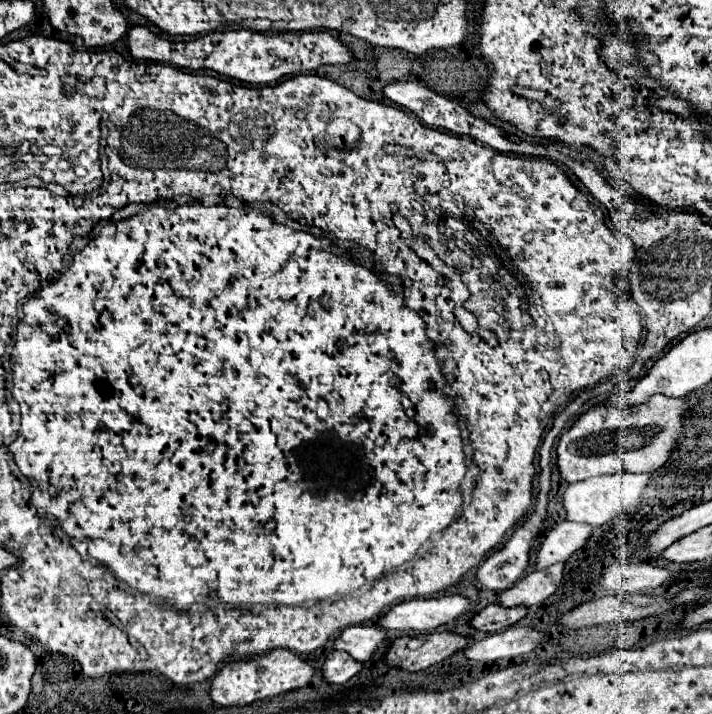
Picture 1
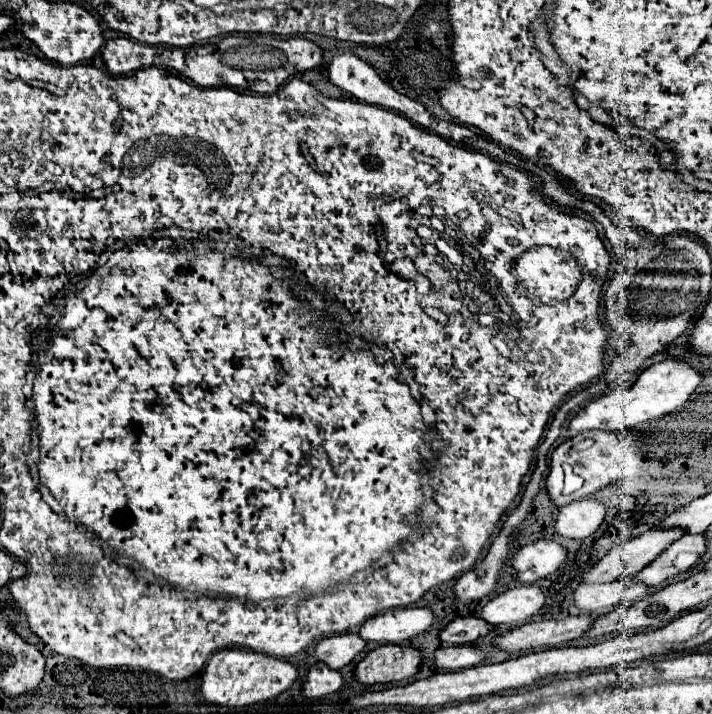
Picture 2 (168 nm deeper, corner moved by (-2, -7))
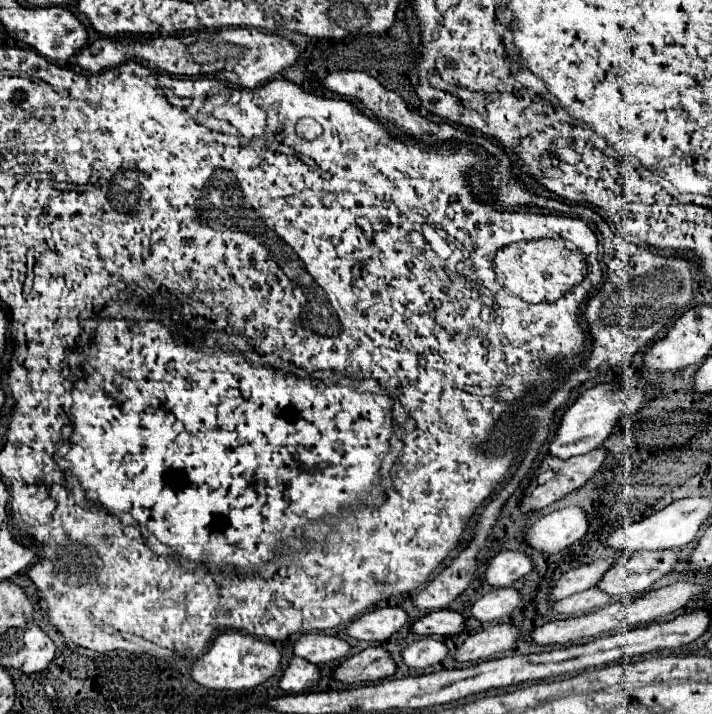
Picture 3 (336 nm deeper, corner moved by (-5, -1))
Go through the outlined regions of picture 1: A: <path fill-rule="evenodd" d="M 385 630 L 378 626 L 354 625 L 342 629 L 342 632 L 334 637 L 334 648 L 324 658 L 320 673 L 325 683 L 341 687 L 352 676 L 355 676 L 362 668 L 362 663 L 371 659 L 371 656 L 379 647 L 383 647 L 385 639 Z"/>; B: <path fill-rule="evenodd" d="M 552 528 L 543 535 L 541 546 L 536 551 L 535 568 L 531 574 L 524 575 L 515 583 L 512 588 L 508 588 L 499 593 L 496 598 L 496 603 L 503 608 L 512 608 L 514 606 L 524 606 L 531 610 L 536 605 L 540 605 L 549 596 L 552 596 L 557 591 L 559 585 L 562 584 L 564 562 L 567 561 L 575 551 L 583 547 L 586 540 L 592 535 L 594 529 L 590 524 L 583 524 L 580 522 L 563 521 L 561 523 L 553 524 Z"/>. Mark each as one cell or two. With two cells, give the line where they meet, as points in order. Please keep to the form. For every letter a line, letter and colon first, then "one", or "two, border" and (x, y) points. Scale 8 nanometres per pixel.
A: two, border (335, 649), (344, 650), (362, 662)
B: two, border (563, 563), (557, 562), (543, 569), (536, 569)

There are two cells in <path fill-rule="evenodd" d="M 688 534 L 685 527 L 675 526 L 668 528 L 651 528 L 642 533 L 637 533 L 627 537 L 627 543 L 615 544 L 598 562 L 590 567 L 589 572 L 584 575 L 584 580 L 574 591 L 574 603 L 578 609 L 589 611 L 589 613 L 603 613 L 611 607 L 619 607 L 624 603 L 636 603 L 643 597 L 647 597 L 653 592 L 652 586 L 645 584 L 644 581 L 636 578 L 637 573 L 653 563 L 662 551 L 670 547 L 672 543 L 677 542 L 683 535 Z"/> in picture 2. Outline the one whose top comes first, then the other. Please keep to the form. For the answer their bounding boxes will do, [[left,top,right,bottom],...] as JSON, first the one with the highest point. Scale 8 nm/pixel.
[[584,526,688,583],[574,577,653,613]]

